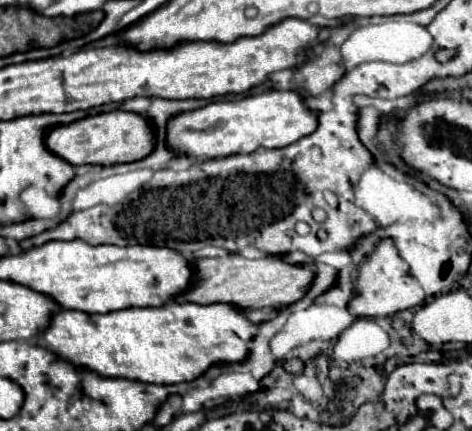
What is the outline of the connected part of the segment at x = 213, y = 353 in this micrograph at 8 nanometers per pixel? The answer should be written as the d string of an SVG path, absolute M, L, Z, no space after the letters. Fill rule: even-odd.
M166 303L162 307L134 307L112 313L84 313L84 311L60 311L52 317L50 327L40 335L40 345L48 347L58 357L96 371L104 377L126 377L144 383L172 385L182 381L194 381L208 371L214 363L242 363L250 353L252 339L258 335L260 325L246 317L244 309L238 309L232 303Z

